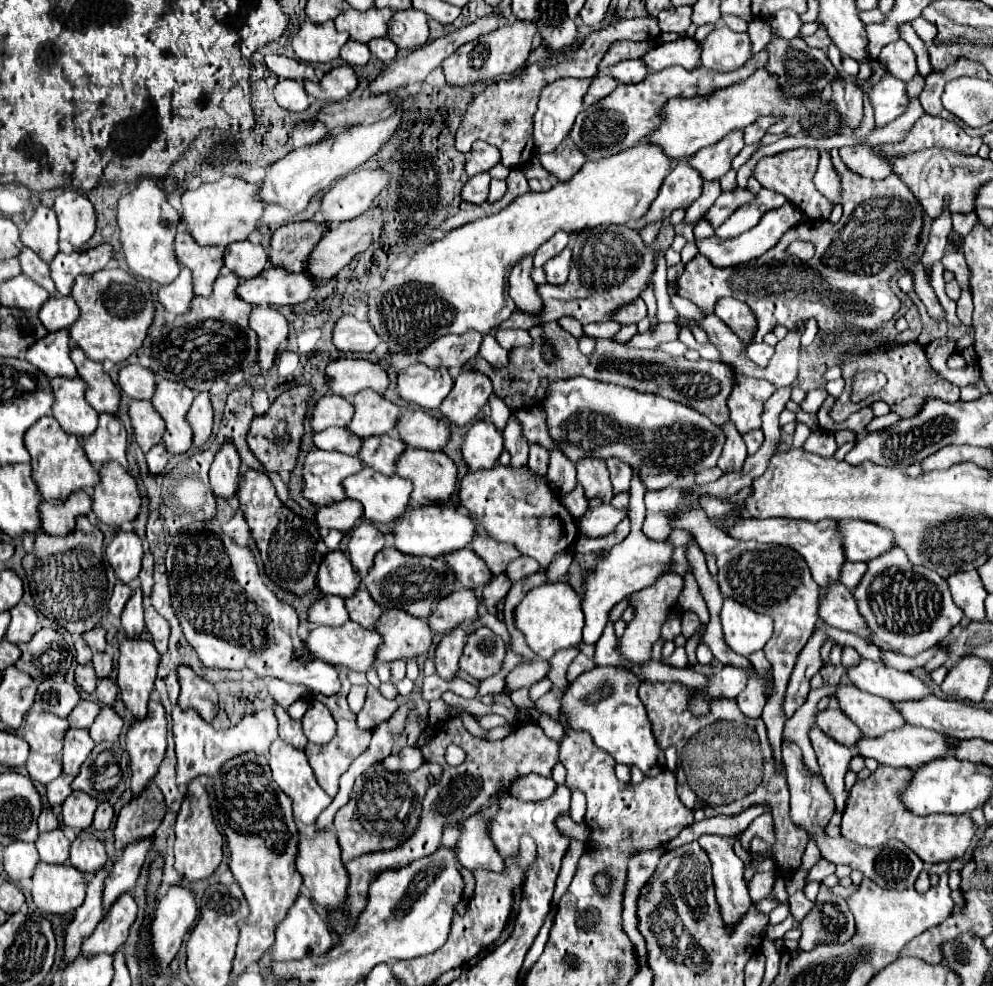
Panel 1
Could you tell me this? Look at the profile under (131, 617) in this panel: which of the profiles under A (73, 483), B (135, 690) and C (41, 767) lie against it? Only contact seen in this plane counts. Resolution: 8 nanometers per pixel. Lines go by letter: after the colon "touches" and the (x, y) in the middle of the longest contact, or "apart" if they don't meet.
A: apart
B: touches (131, 638)
C: apart

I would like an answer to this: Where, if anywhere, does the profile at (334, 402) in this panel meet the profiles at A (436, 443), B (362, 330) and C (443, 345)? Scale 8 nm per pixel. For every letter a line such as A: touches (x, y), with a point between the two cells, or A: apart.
A: apart
B: apart
C: apart

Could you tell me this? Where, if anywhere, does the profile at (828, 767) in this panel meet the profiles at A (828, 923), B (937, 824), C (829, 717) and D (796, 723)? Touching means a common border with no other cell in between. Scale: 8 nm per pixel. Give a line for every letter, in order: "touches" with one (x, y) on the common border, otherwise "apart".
A: apart
B: touches (846, 801)
C: touches (832, 738)
D: touches (814, 750)

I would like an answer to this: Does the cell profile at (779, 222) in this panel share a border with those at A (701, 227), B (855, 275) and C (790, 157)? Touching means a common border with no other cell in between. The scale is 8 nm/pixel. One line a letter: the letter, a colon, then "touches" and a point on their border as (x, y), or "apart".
A: touches (705, 237)
B: touches (755, 257)
C: touches (797, 207)

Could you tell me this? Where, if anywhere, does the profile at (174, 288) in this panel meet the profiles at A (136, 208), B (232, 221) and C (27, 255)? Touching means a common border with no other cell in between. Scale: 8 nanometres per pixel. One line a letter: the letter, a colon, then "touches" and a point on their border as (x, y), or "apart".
A: touches (174, 278)
B: apart
C: apart

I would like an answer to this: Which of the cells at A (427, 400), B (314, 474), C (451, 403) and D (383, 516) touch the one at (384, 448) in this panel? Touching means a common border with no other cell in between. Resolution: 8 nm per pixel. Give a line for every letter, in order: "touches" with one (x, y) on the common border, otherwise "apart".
A: apart
B: touches (361, 461)
C: apart
D: touches (379, 471)

